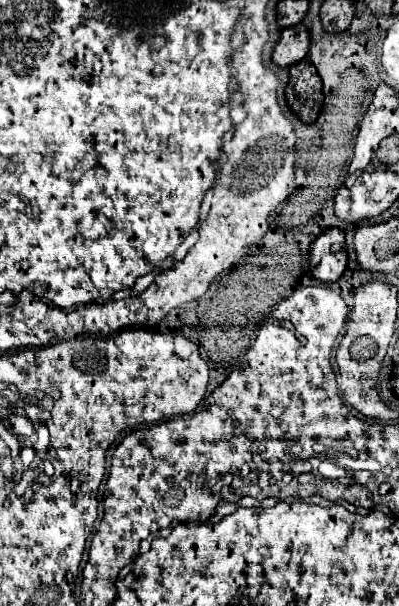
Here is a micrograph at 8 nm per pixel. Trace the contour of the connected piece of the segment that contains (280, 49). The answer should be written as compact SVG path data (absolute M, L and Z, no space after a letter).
M295 24L281 32L281 38L275 44L271 58L279 68L287 68L303 60L307 56L307 50L309 50L309 32L301 24Z

